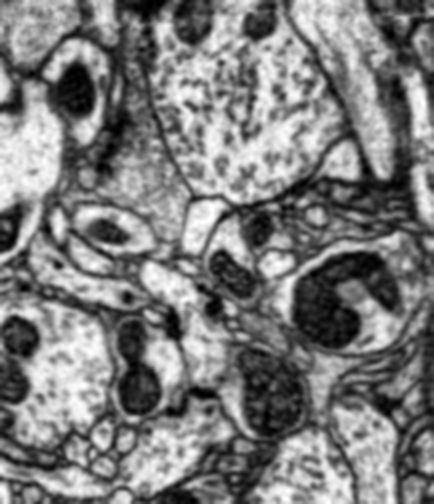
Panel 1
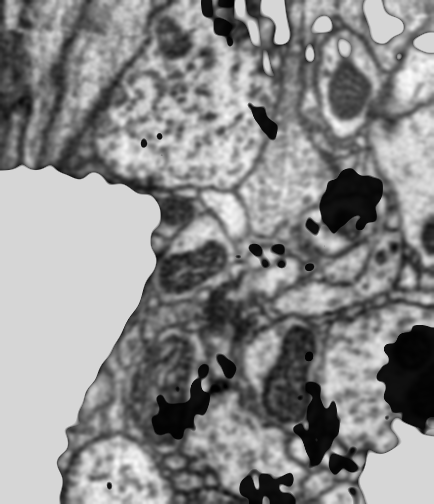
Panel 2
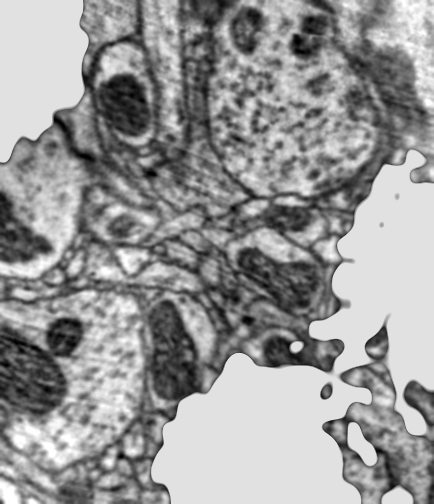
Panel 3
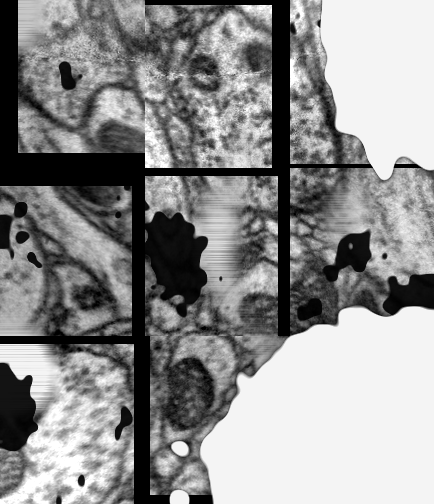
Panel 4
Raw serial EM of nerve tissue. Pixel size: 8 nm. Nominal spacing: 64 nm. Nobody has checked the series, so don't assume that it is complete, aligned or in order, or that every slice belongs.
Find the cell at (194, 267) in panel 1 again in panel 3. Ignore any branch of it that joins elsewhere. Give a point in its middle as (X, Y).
(199, 245)

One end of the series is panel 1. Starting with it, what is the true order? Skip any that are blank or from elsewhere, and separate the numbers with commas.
1, 2, 3, 4

